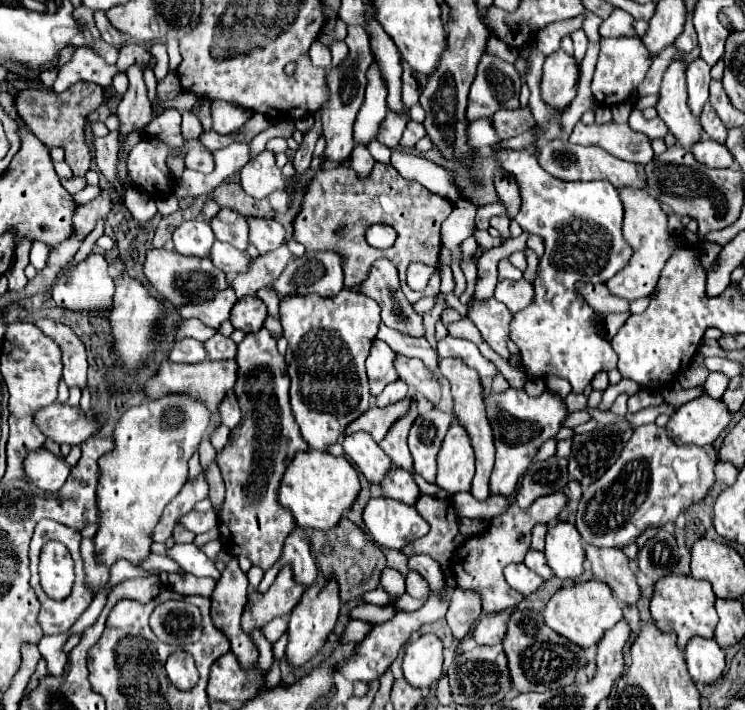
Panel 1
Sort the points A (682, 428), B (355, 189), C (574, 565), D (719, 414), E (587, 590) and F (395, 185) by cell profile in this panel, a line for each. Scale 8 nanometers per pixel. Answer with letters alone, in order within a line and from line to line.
A D
B F
C
E

